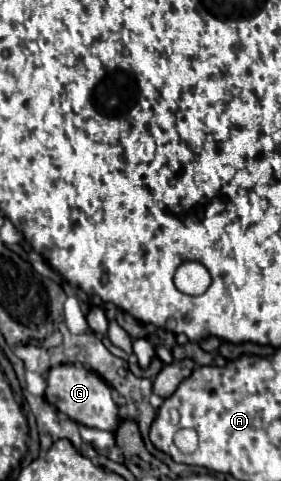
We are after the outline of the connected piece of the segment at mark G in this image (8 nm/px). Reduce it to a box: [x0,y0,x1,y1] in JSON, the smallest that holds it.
[46,364,118,432]

